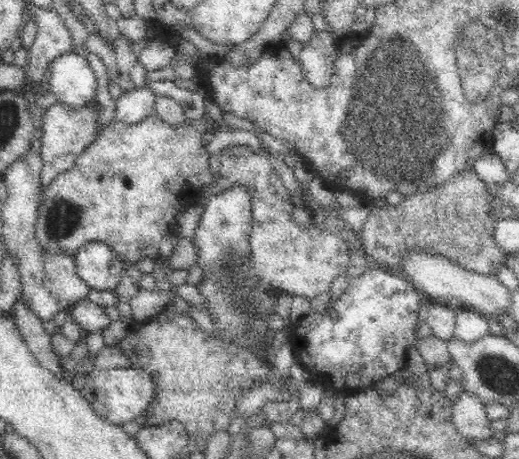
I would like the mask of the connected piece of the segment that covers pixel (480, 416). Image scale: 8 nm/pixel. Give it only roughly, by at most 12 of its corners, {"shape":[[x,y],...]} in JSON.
{"shape":[[465,388],[453,402],[462,440],[482,441],[490,430],[485,404]]}

